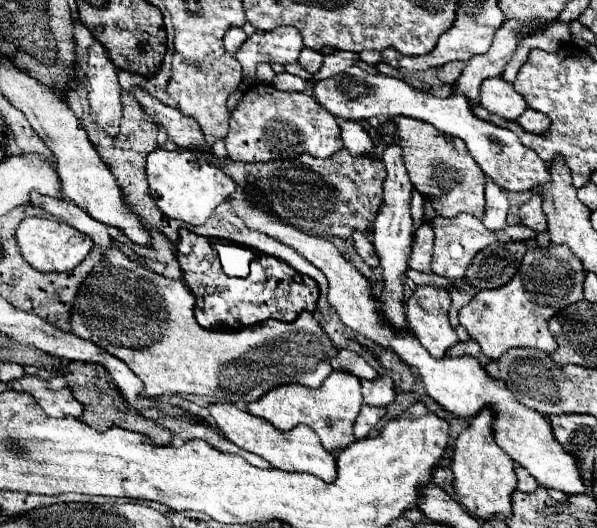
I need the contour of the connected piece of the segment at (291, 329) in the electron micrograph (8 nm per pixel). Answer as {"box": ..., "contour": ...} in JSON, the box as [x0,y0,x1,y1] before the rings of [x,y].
{"box":[30,192,338,404],"contour":[[[40,192],[30,194],[32,202],[30,206],[38,206],[58,220],[78,228],[86,236],[92,238],[94,244],[106,246],[110,252],[106,260],[102,260],[84,280],[74,306],[72,306],[72,330],[76,336],[94,342],[96,346],[104,348],[112,356],[118,356],[122,362],[130,366],[130,370],[144,382],[142,396],[156,398],[156,396],[170,396],[170,394],[200,394],[200,396],[214,396],[224,402],[232,404],[250,404],[270,392],[276,386],[282,384],[304,384],[318,388],[330,372],[316,372],[318,366],[328,366],[330,360],[338,354],[336,346],[328,338],[328,334],[322,330],[322,326],[316,322],[316,318],[310,312],[302,312],[294,322],[280,322],[280,320],[266,320],[242,330],[234,332],[218,332],[218,330],[206,330],[202,328],[194,318],[194,296],[190,288],[184,282],[168,280],[162,274],[156,274],[138,262],[124,256],[120,250],[116,250],[110,244],[108,226],[100,224],[98,220],[92,220],[88,212],[82,208],[76,208],[66,198],[52,198],[42,196]]]}

